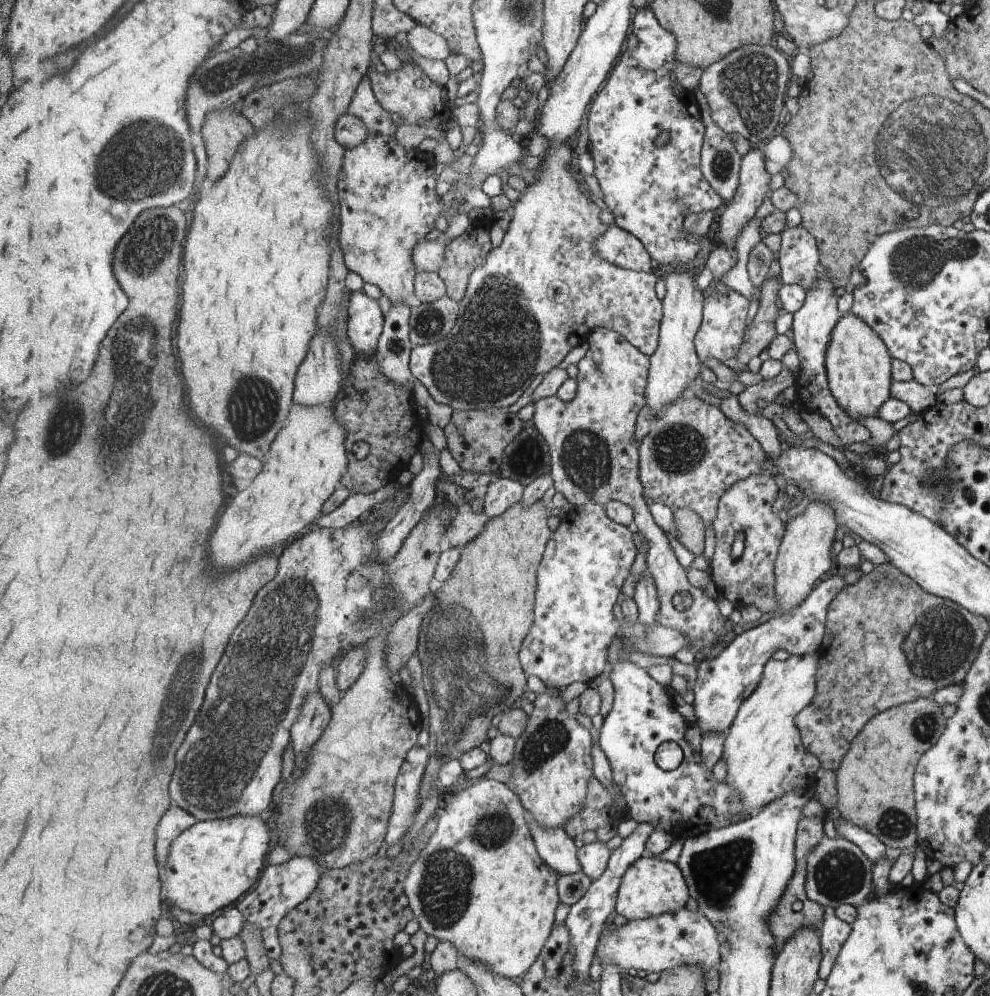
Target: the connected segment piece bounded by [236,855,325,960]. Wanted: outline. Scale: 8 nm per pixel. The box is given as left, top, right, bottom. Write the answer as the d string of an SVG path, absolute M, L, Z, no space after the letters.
M294 856L281 865L269 866L258 881L257 888L239 900L236 908L246 919L247 927L261 929L269 959L280 960L284 956L285 949L282 946L279 932L283 918L289 910L294 910L317 889L324 870L324 867L311 856Z

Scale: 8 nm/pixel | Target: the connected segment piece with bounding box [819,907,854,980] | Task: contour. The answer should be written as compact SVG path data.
M834 907L826 908L824 922L819 930L823 954L822 966L820 967L821 979L827 980L830 977L838 962L839 954L851 937L853 929L850 923L839 918Z

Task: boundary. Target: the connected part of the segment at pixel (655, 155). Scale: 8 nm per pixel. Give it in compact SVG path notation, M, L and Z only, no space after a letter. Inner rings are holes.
M651 6L637 12L631 32L638 38L637 47L623 53L607 84L589 107L585 121L590 134L588 151L594 158L595 176L604 195L604 202L615 217L614 224L637 236L655 264L672 266L679 271L687 269L688 264L697 258L702 240L685 230L685 210L717 212L717 208L726 201L701 171L705 124L695 89L683 88L671 75L671 68L678 67L675 59L678 48L676 37L659 23ZM663 132L668 132L670 139L665 146L657 146L657 138Z

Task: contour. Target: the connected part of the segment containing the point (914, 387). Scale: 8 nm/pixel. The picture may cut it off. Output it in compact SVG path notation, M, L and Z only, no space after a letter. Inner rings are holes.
M914 379L907 382L893 381L890 385L890 398L907 404L911 414L919 414L937 404L934 390L920 386Z

